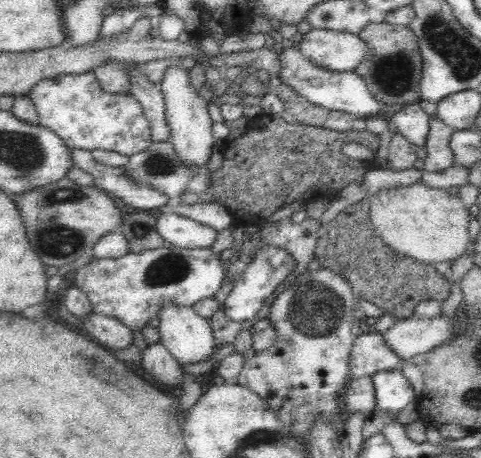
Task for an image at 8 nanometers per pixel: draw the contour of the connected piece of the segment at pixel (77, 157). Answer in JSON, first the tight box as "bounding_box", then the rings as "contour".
{"bounding_box":[69,149,168,212],"contour":[[[69,149],[73,168],[80,169],[90,175],[93,187],[108,193],[110,196],[122,198],[126,205],[138,210],[156,212],[157,208],[168,201],[168,196],[151,189],[146,185],[135,183],[127,177],[121,167],[107,167],[97,163],[90,151],[82,149]]]}

